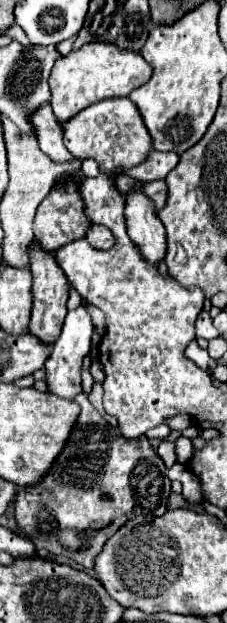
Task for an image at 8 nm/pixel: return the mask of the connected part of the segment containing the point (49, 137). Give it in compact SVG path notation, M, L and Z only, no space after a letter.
M50 104L40 106L36 114L32 114L32 128L36 130L36 138L40 142L40 150L48 154L54 162L68 162L74 156L66 150L62 142L62 126L54 116Z

